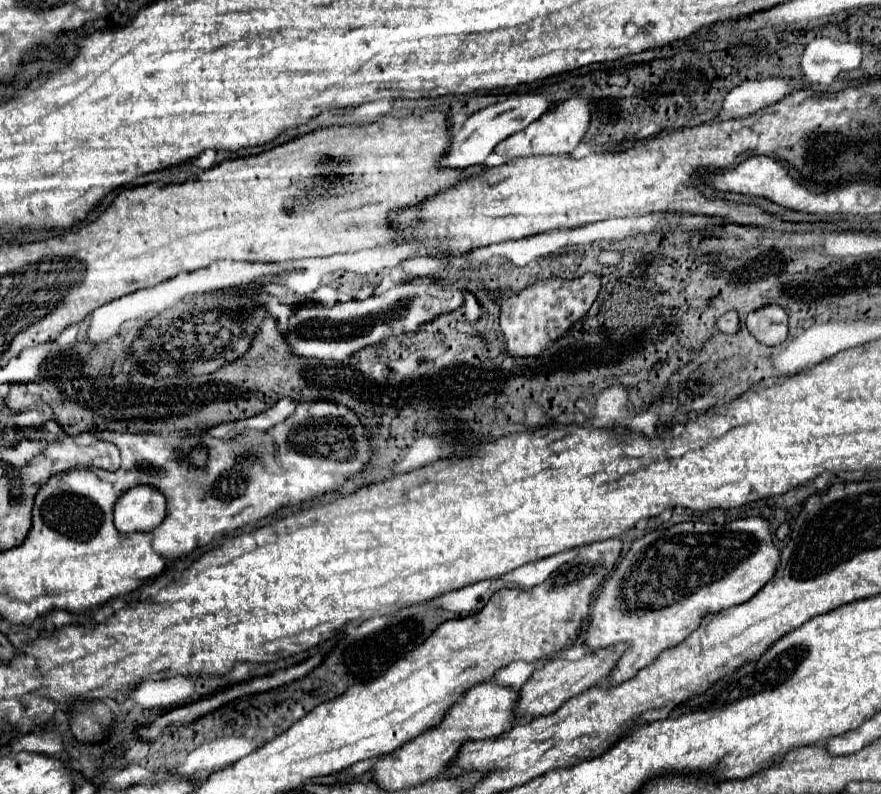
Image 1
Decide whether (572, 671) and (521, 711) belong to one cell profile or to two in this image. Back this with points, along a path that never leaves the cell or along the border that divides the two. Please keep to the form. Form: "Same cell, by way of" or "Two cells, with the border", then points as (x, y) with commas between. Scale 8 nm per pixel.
Same cell, by way of (549, 685), (525, 700)

